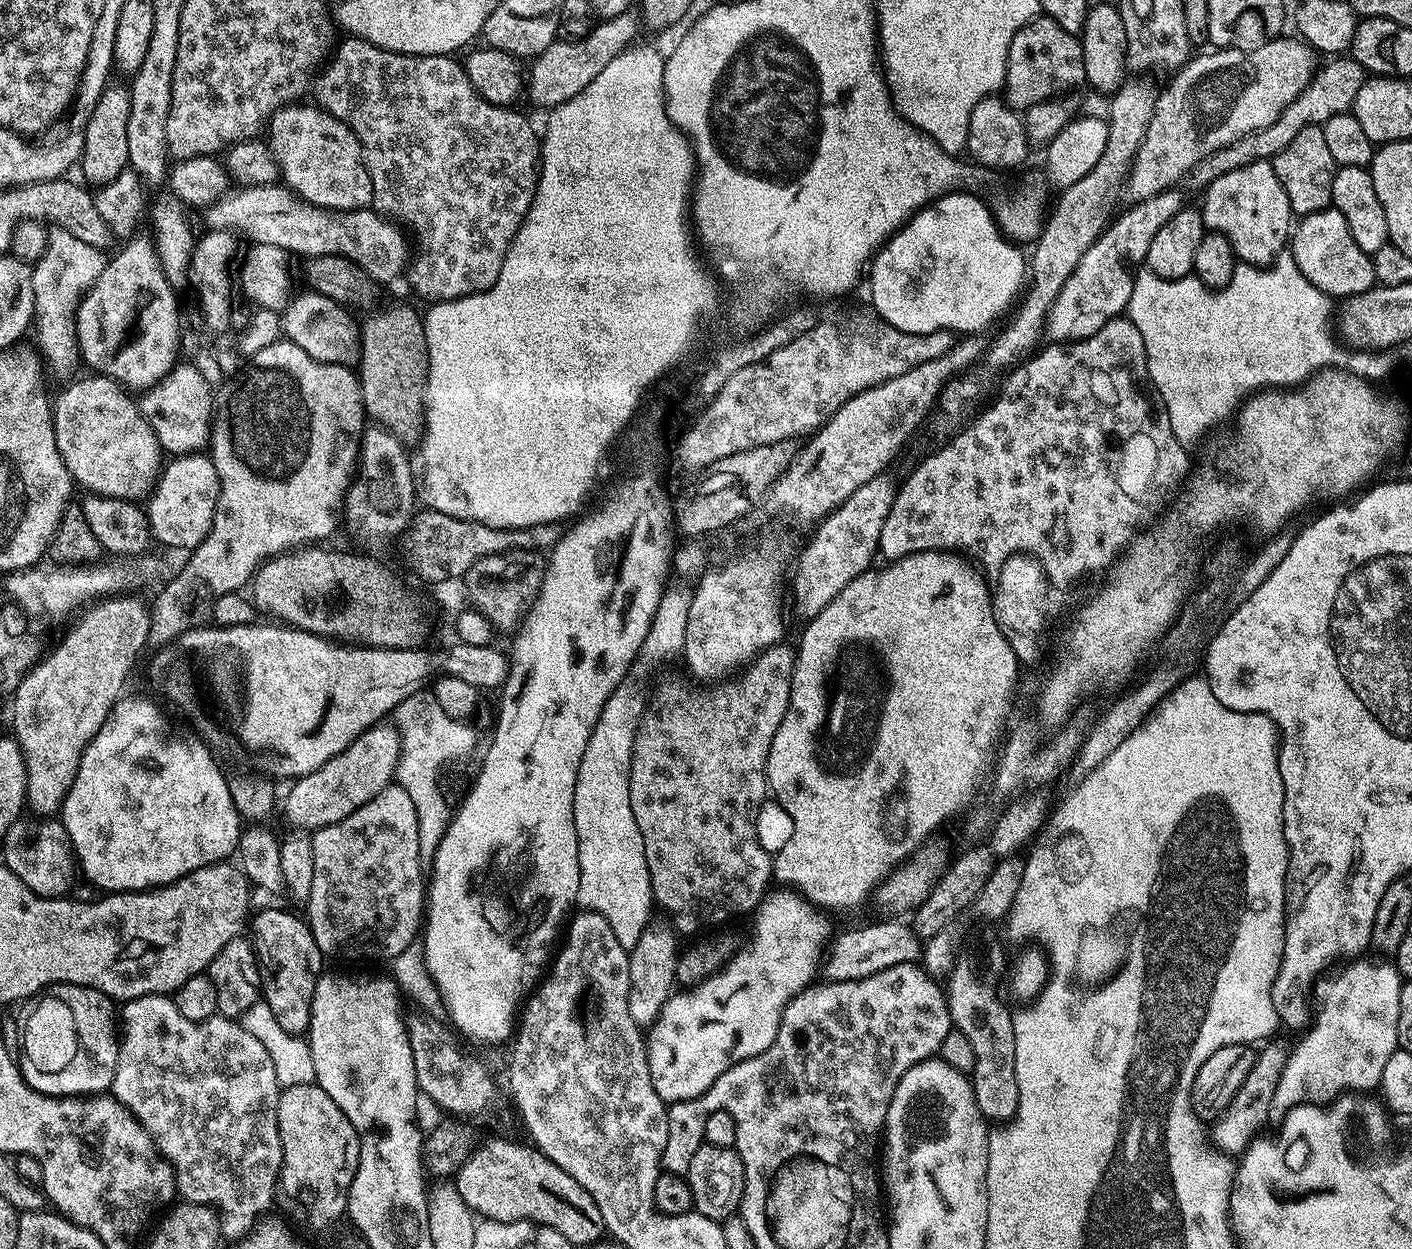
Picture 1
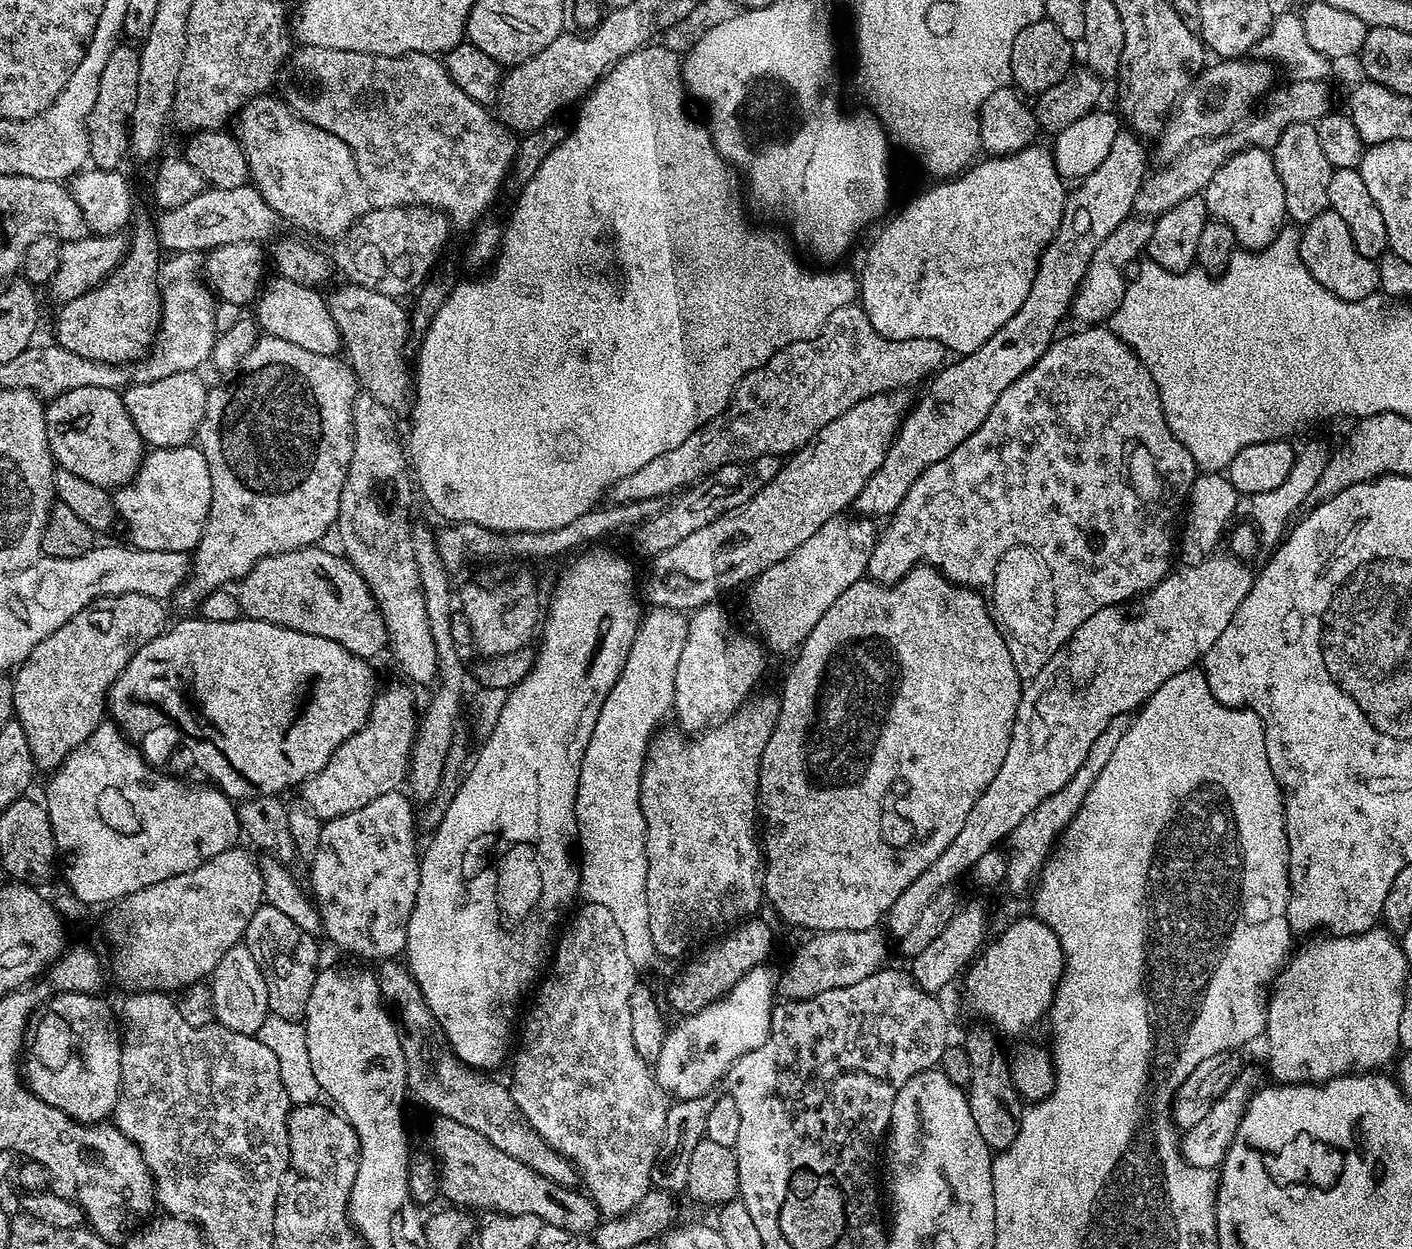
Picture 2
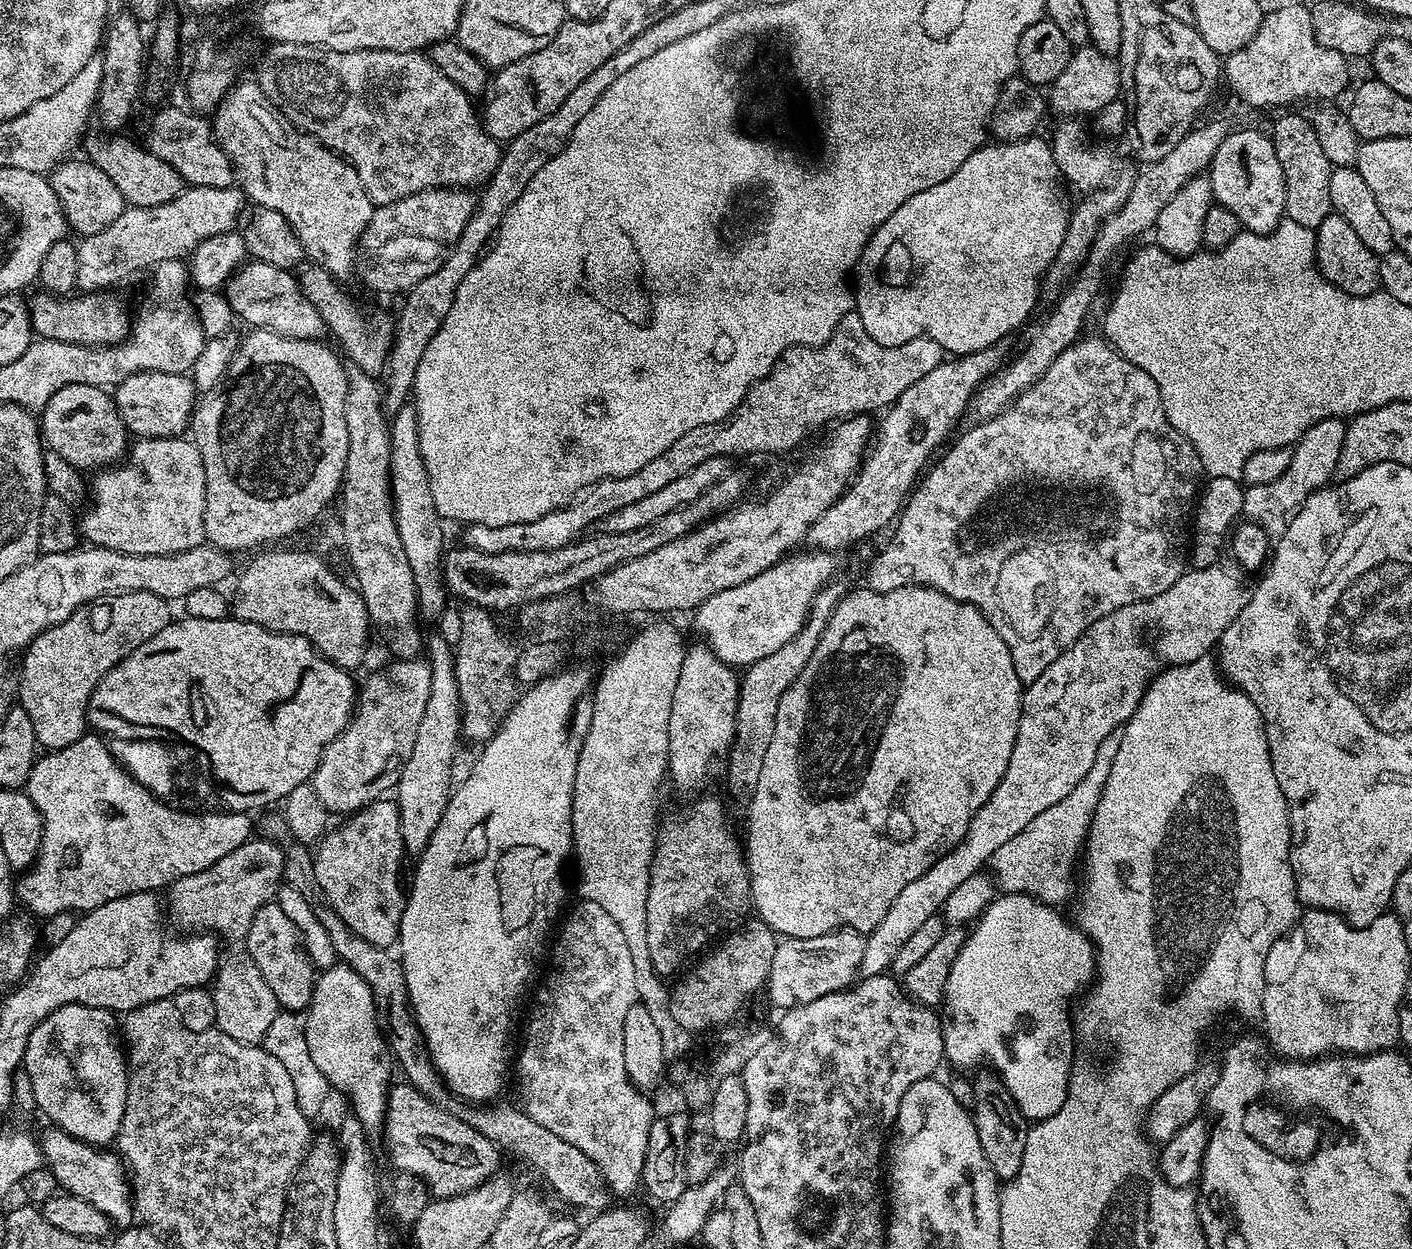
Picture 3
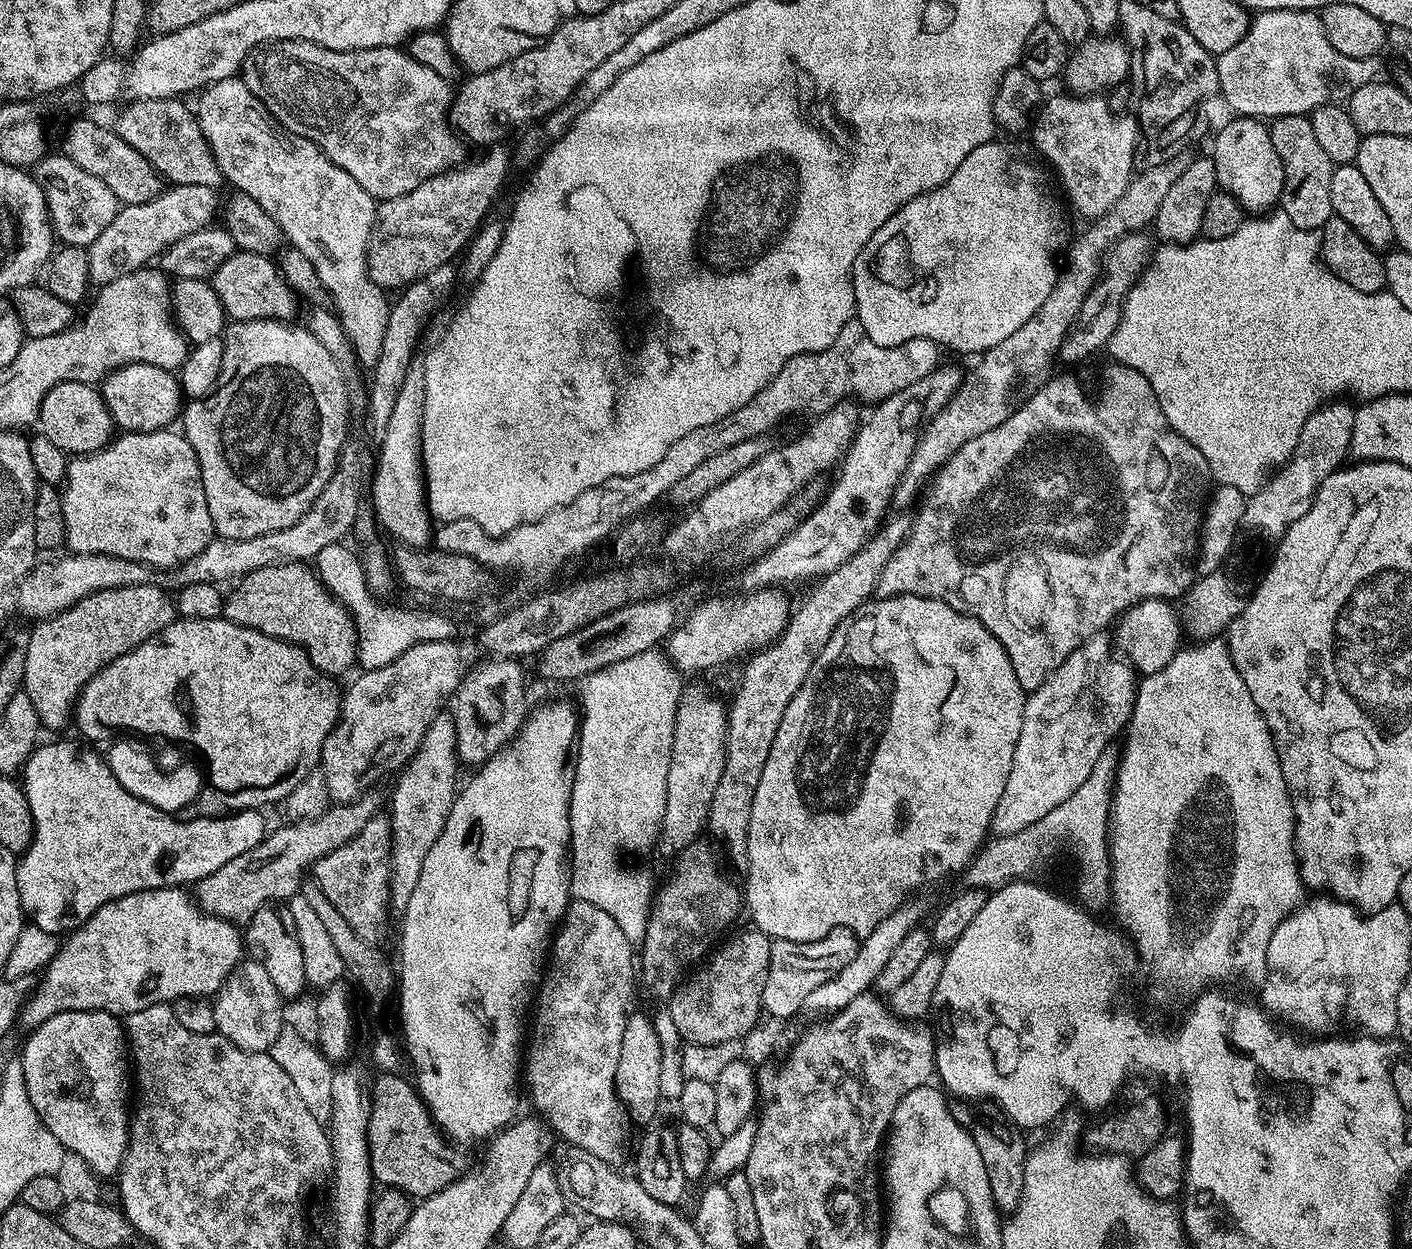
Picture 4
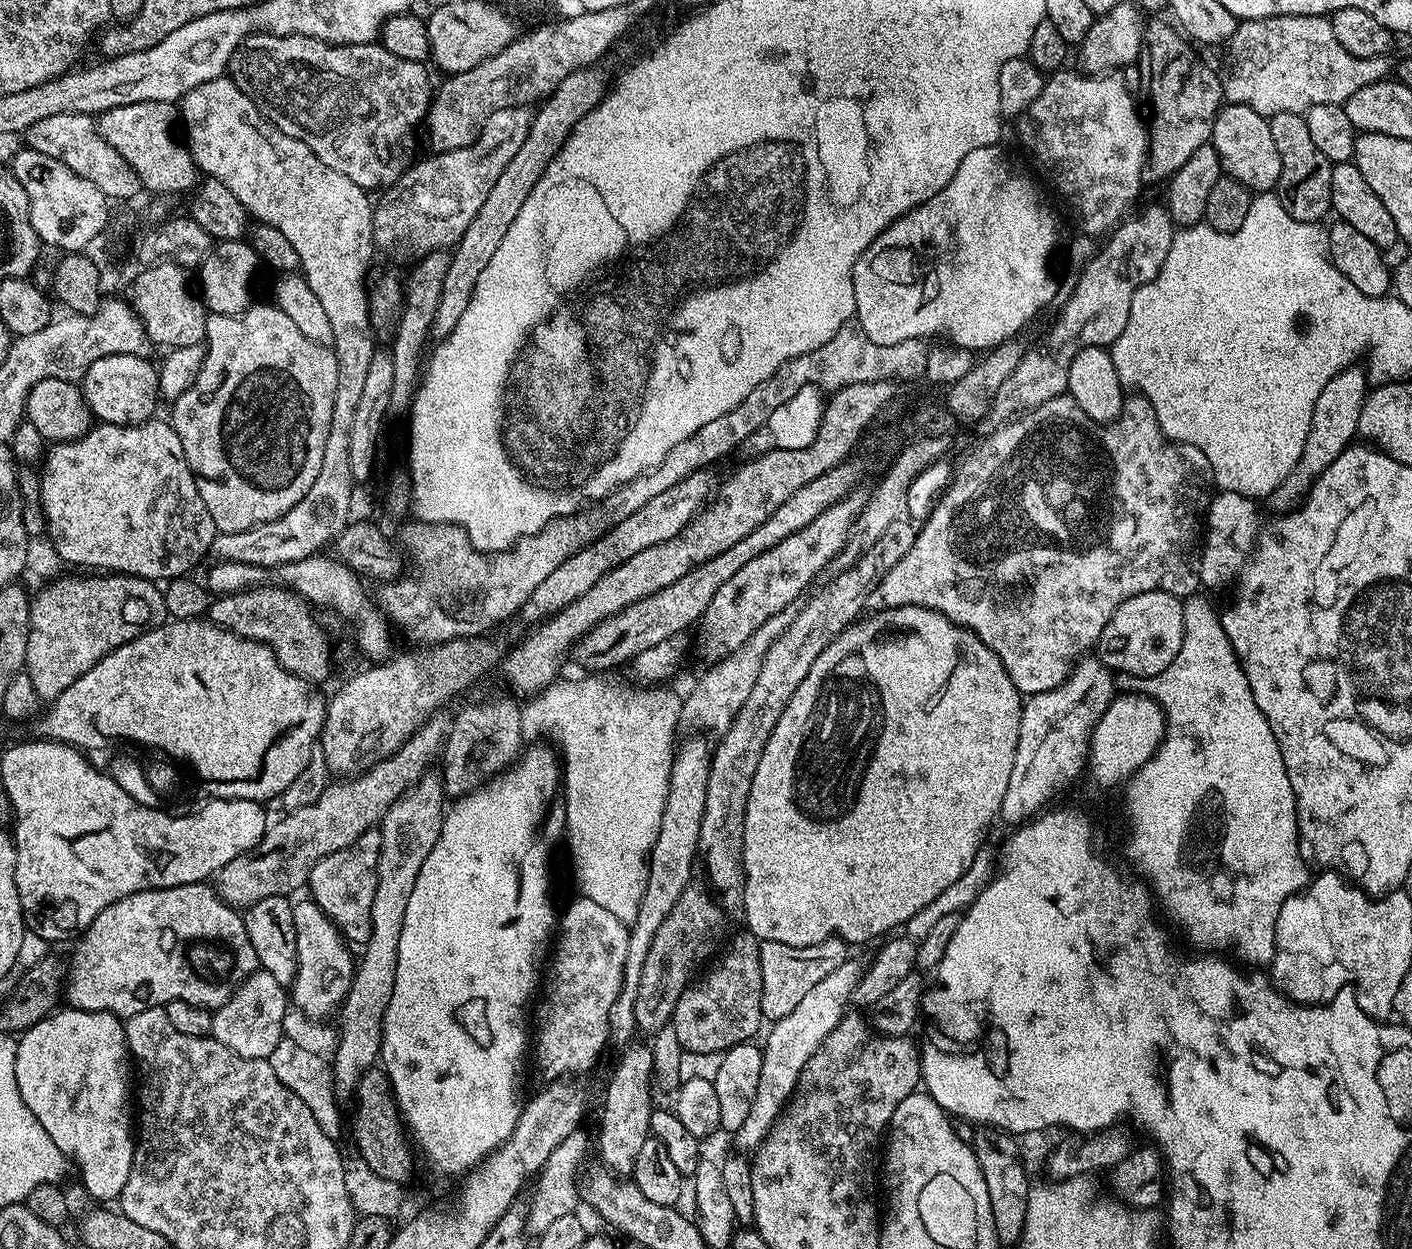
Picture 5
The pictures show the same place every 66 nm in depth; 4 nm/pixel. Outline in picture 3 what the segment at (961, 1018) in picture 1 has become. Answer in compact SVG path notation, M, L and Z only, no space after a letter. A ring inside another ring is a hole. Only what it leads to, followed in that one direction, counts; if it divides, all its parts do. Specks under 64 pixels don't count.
M988 1070L981 1071L980 1074L977 1080L971 1081L973 1104L970 1115L976 1123L978 1142L982 1142L982 1154L986 1154L986 1162L990 1162L997 1181L1007 1182L1016 1177L1018 1166L1022 1162L1030 1124L1012 1101L1012 1095L1000 1077Z

